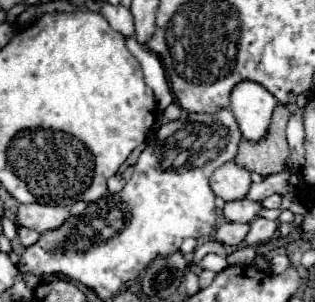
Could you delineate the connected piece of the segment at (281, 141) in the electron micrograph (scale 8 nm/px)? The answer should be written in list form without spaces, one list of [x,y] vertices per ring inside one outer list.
[[[280,103],[274,109],[274,117],[272,117],[266,139],[258,143],[242,141],[234,161],[240,167],[248,169],[250,173],[258,173],[262,177],[272,175],[272,173],[282,173],[288,167],[292,167],[290,147],[286,143],[288,119],[290,119],[290,111],[286,109],[286,105]]]

